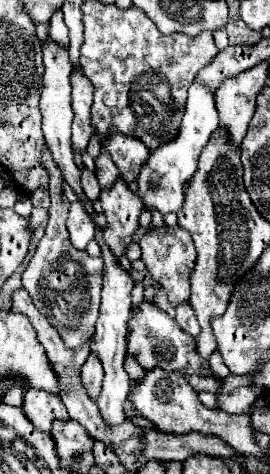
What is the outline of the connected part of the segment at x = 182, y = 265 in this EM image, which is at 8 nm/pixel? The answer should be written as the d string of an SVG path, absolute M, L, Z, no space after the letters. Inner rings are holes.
M178 225L174 228L164 227L161 230L151 228L141 238L139 246L141 246L141 260L145 262L153 280L165 290L169 302L173 306L187 302L189 300L189 274L193 270L193 260L195 260L195 248L193 248L193 240L189 240L189 234L181 230Z

